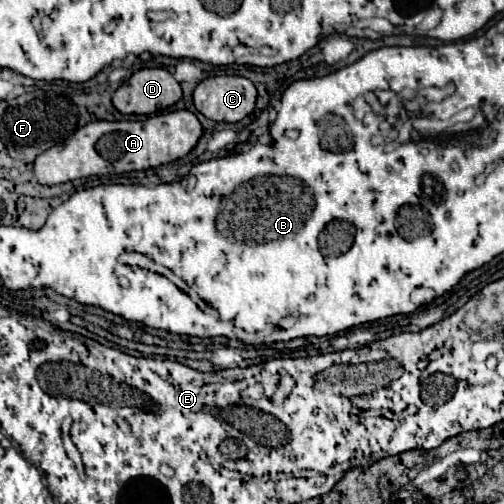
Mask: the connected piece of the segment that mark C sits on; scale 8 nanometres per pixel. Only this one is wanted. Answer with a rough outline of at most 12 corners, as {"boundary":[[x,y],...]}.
{"boundary":[[212,76],[194,88],[194,106],[214,122],[252,114],[256,86]]}

